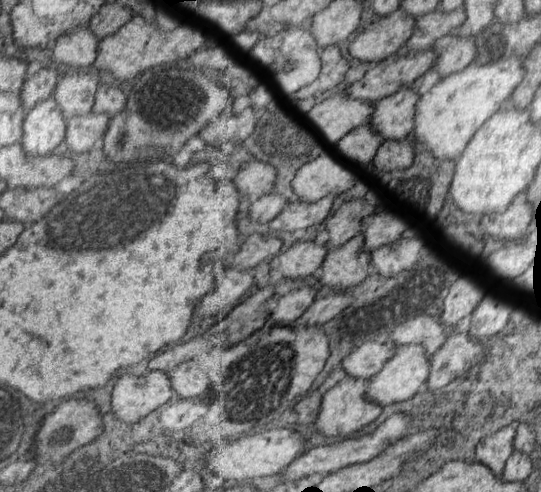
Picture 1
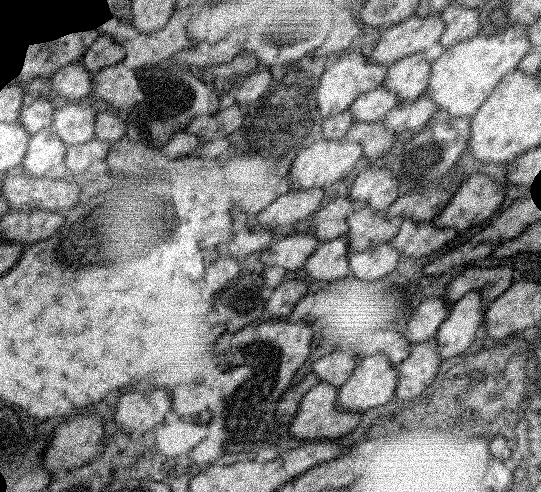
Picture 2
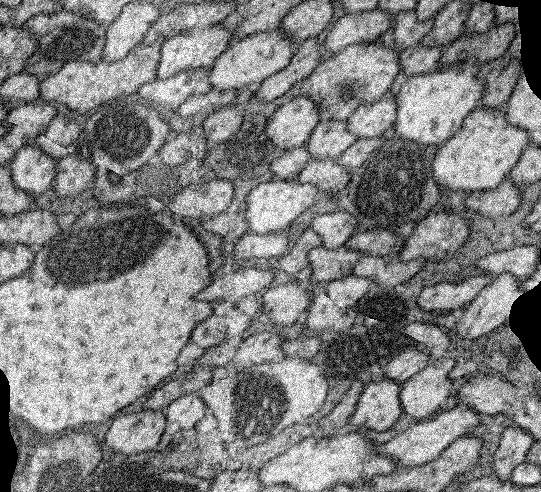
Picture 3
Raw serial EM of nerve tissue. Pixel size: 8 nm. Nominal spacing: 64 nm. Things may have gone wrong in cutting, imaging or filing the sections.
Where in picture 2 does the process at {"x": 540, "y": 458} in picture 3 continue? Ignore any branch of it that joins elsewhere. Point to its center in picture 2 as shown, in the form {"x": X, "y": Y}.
{"x": 499, "y": 449}

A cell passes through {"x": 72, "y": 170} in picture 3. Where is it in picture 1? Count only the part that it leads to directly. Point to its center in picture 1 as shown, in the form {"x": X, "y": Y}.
{"x": 82, "y": 132}

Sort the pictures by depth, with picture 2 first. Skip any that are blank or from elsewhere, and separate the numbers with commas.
2, 1, 3

